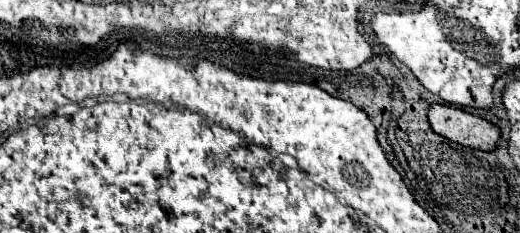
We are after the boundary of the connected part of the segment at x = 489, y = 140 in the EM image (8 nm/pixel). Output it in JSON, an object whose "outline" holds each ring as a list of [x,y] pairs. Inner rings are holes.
{"outline":[[[432,105],[428,119],[438,135],[472,149],[494,151],[500,141],[500,129],[494,123],[452,105]]]}

